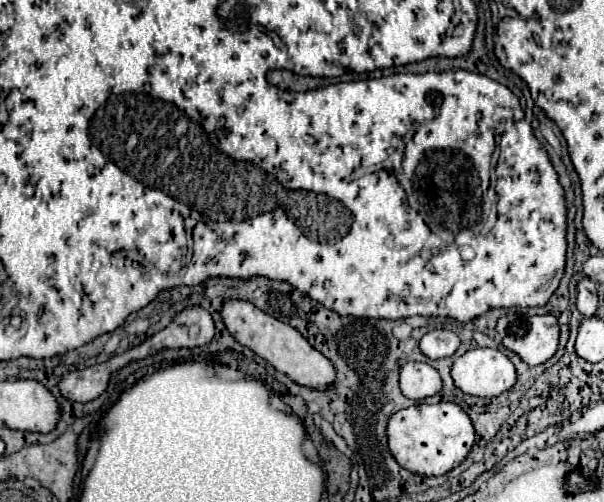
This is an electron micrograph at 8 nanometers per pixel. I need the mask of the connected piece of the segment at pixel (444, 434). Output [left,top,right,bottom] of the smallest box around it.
[387,402,475,476]

